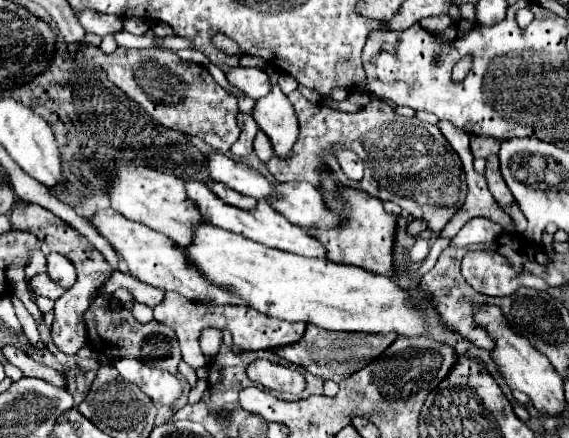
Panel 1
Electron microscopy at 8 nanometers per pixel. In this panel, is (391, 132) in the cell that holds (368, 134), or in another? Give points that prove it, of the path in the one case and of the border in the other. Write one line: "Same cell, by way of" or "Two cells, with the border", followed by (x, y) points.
Same cell, by way of (379, 130)

